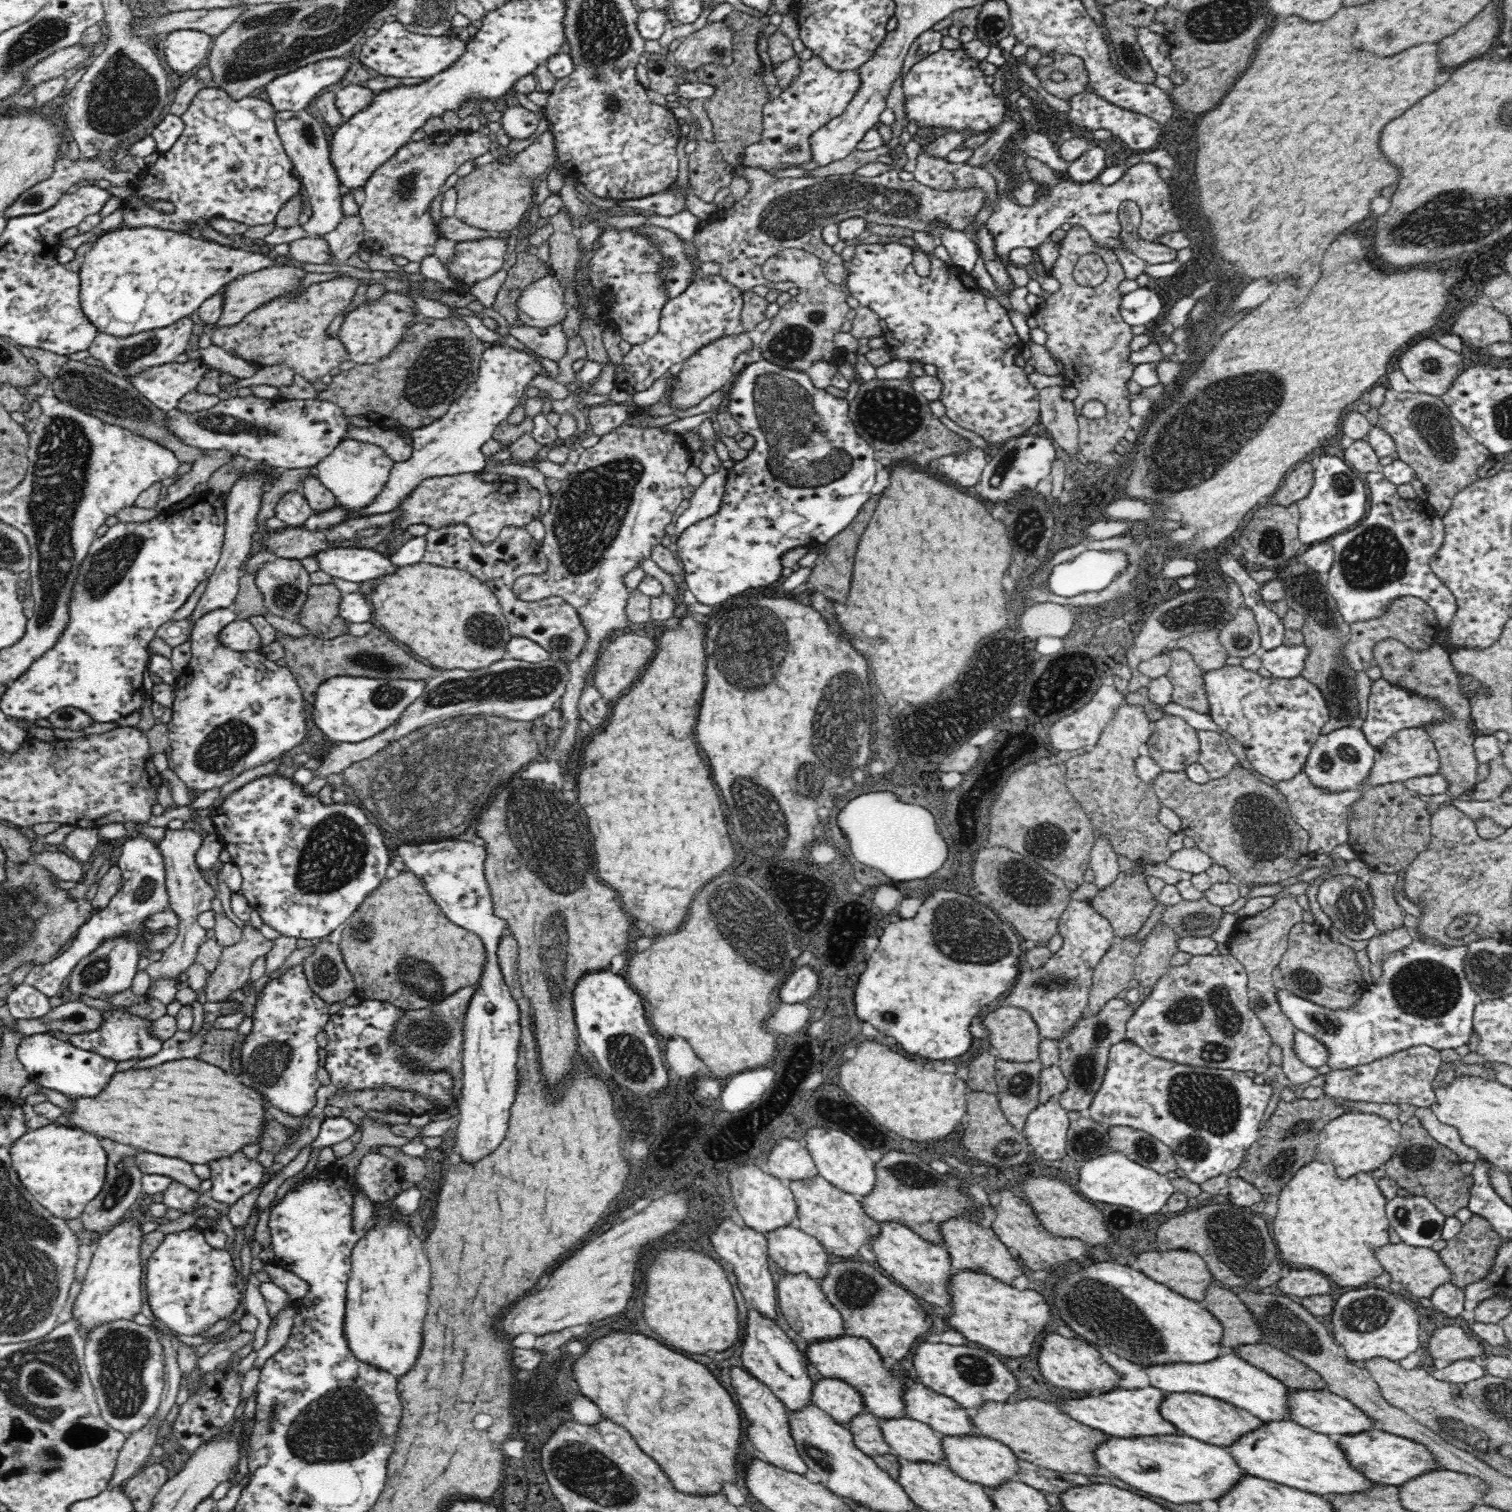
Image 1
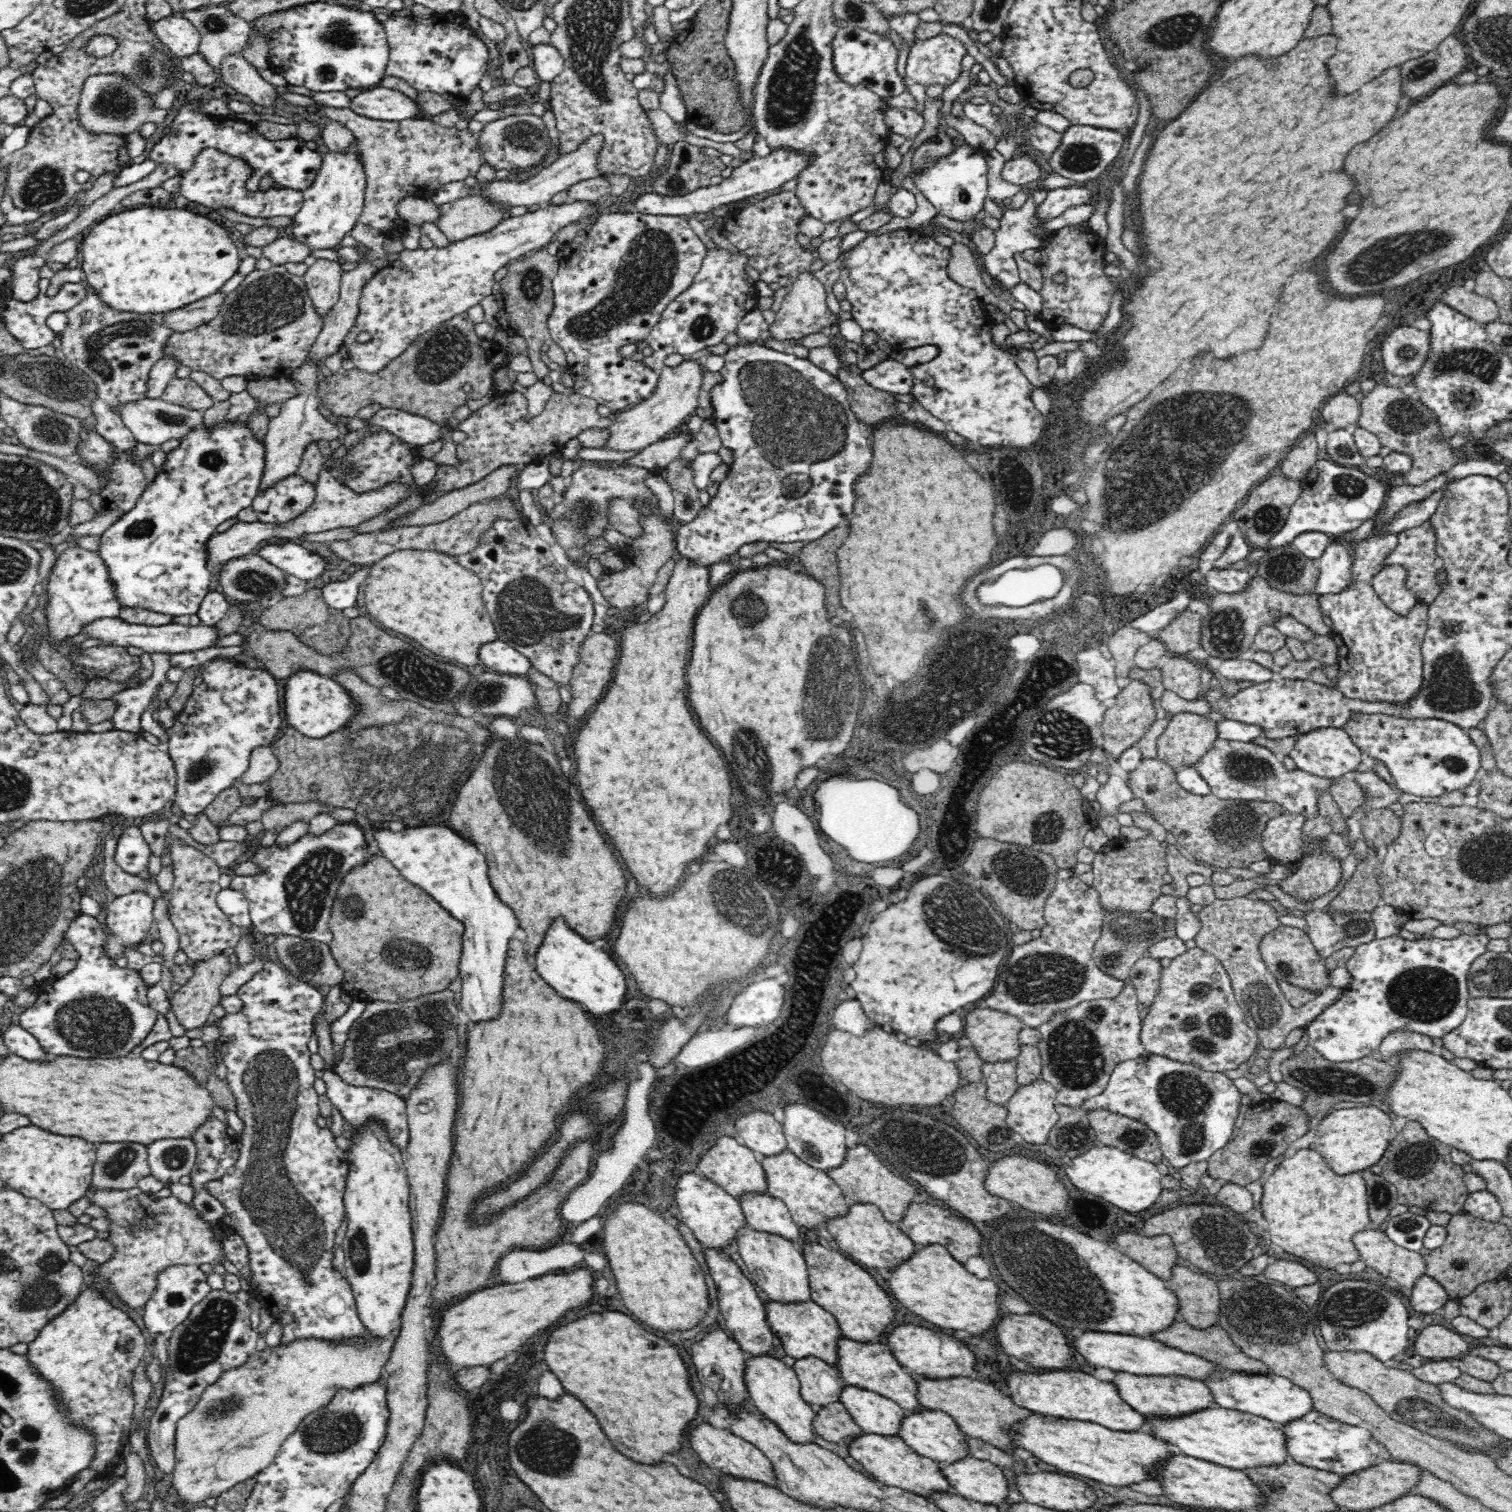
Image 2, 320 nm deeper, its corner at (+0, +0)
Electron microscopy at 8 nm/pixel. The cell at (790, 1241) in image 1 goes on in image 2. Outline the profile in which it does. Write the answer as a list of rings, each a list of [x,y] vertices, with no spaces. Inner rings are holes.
[[[748,1194],[740,1200],[748,1226],[756,1232],[779,1236],[789,1242],[800,1240],[805,1233],[794,1222],[788,1207],[770,1194]]]

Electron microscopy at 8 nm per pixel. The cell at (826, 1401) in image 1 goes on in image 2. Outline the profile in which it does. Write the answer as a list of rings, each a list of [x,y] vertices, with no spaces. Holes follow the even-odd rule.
[[[818,1358],[796,1360],[792,1368],[796,1371],[804,1400],[815,1408],[820,1408],[840,1401],[840,1394],[847,1384],[838,1368]]]

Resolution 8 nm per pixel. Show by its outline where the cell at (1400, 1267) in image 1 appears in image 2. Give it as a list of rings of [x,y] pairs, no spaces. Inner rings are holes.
[[[1368,1228],[1354,1236],[1361,1260],[1377,1270],[1381,1280],[1393,1287],[1412,1289],[1426,1275],[1426,1260],[1420,1252],[1396,1244],[1385,1231]]]

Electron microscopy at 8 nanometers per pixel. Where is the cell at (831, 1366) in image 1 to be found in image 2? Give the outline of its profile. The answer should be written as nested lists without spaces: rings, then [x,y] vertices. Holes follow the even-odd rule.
[[[813,1300],[804,1302],[804,1304],[780,1304],[772,1302],[766,1305],[768,1313],[768,1323],[772,1331],[780,1338],[780,1344],[786,1354],[800,1360],[802,1358],[818,1358],[828,1363],[830,1366],[838,1366],[840,1362],[840,1353],[838,1353],[838,1344],[840,1338],[845,1336],[838,1325],[838,1320],[834,1315],[826,1312],[821,1306],[818,1306]]]

